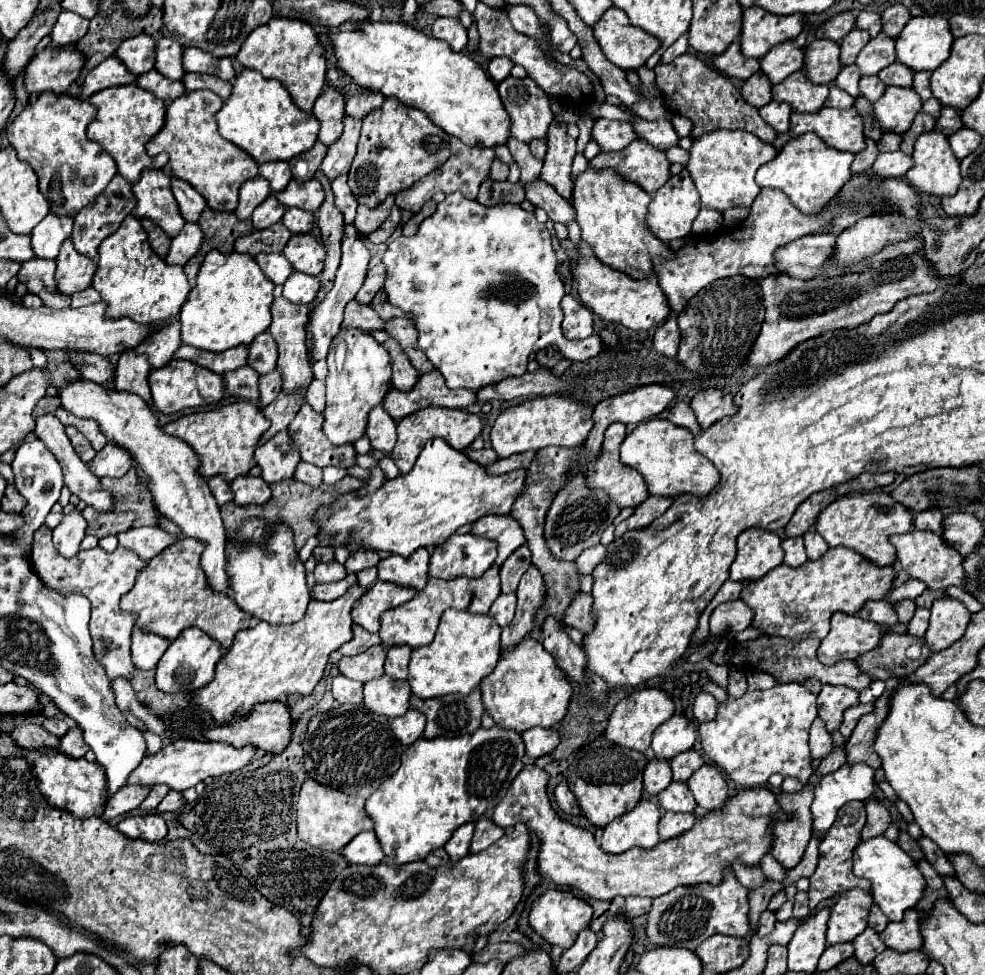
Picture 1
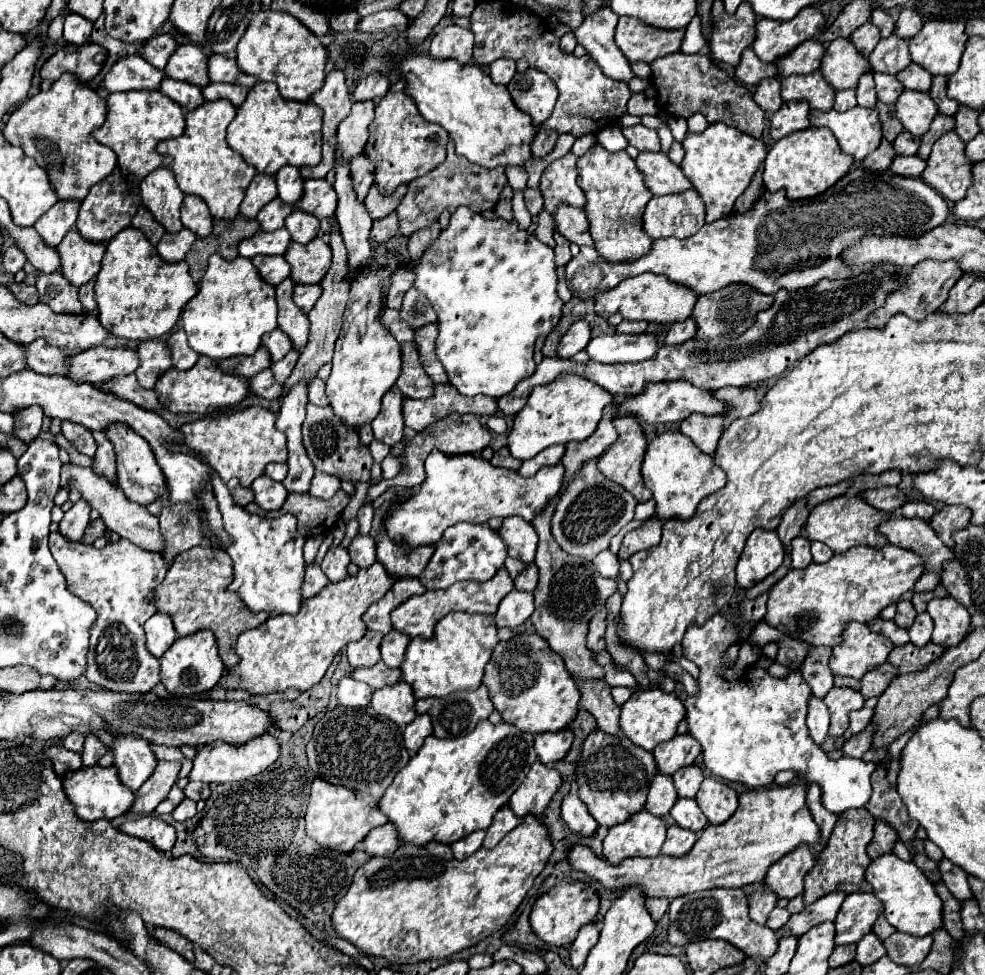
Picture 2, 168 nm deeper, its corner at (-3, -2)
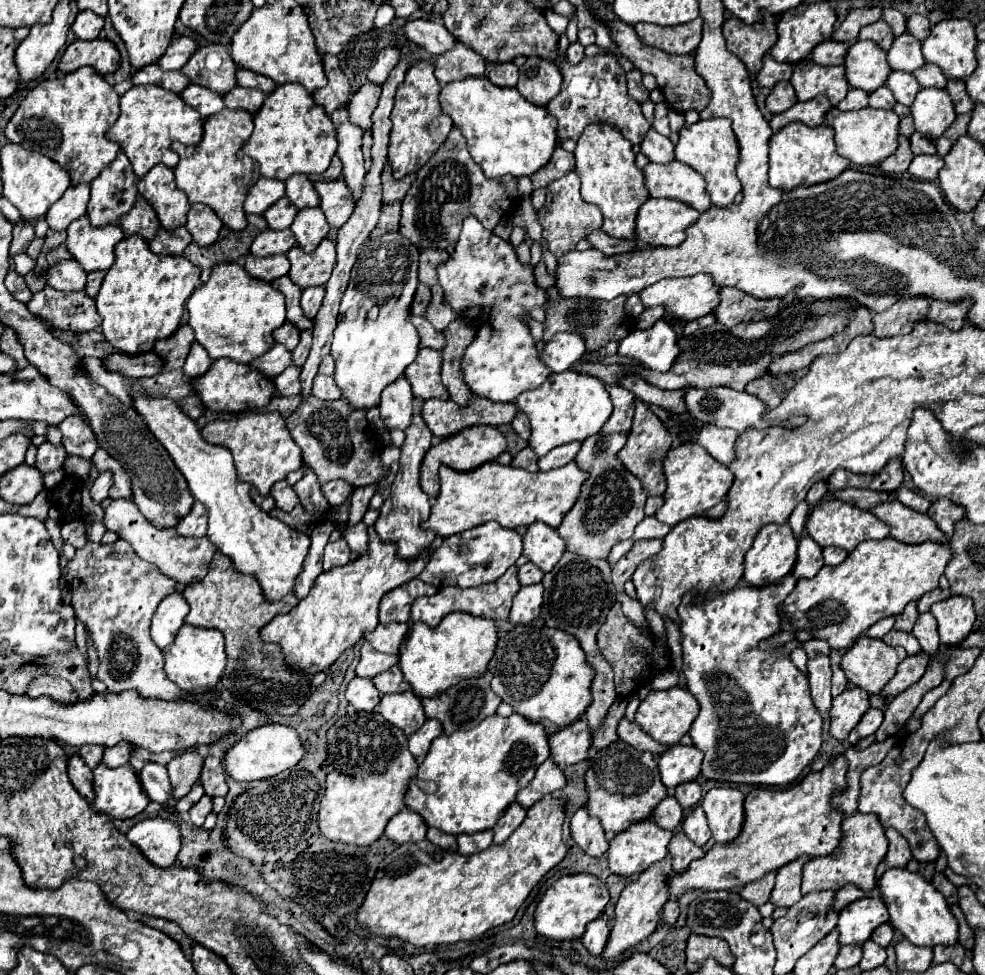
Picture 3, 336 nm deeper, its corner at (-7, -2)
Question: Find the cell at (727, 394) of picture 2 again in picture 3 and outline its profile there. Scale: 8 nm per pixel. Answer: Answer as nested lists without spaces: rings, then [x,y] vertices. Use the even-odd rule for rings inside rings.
[[[764,374],[764,376],[756,378],[756,380],[752,380],[752,382],[746,386],[746,392],[758,396],[770,410],[776,408],[776,406],[784,400],[784,396],[786,396],[784,384],[782,384],[778,378],[770,376],[770,374]]]

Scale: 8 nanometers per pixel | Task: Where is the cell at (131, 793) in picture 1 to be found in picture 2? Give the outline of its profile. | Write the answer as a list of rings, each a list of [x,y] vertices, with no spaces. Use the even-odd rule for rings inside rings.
[[[158,762],[152,776],[142,784],[140,790],[134,792],[134,804],[130,812],[134,814],[150,814],[166,798],[168,790],[174,786],[180,772],[180,762]]]

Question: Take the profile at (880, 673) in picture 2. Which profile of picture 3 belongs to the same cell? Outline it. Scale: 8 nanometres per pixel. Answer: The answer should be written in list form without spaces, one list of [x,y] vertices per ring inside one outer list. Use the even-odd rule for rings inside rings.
[[[926,654],[908,656],[904,662],[900,662],[896,676],[884,686],[882,696],[896,696],[896,694],[904,692],[908,686],[912,686],[914,682],[918,682],[924,676],[926,668],[928,668],[928,656]]]

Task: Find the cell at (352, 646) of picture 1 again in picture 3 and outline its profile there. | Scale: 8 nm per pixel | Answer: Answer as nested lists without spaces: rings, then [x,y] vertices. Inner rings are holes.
[[[368,642],[362,644],[362,658],[356,666],[356,674],[360,678],[374,678],[398,662],[398,654],[380,654]]]

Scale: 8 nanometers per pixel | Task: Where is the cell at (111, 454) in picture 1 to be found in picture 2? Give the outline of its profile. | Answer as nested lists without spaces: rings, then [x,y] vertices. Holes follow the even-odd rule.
[[[112,424],[106,430],[106,436],[110,438],[110,442],[114,444],[114,452],[116,452],[116,470],[118,470],[118,480],[120,480],[120,488],[124,490],[124,494],[132,500],[138,502],[142,506],[150,504],[152,500],[160,498],[164,494],[164,474],[162,474],[162,486],[160,486],[160,466],[154,460],[154,454],[148,446],[148,442],[144,438],[140,438],[136,432],[132,432],[128,426],[124,424]]]

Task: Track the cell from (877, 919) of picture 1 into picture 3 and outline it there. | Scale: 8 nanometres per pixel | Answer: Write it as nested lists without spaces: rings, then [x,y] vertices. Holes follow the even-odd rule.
[[[882,924],[882,926],[878,926],[878,928],[874,930],[874,934],[872,934],[872,940],[874,940],[876,944],[880,944],[882,948],[886,948],[886,946],[890,944],[892,936],[894,936],[894,930],[892,930],[892,926],[888,926],[888,924]]]

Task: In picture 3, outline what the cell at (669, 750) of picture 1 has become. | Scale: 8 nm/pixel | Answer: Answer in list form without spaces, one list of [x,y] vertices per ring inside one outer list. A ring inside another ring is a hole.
[[[676,744],[658,758],[660,776],[668,790],[674,790],[682,782],[696,780],[700,774],[700,764],[702,752],[696,746]]]

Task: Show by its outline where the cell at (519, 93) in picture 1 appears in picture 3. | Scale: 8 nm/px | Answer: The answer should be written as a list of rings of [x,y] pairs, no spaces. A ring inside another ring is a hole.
[[[528,56],[518,70],[520,80],[516,88],[528,102],[536,106],[546,106],[560,92],[562,74],[554,62]]]

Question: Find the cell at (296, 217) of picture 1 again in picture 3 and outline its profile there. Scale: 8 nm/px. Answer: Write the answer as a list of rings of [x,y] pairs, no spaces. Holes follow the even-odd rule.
[[[308,208],[308,210],[300,210],[296,214],[290,230],[296,236],[296,244],[304,252],[312,252],[312,250],[316,250],[320,240],[326,238],[330,226],[320,208],[312,208],[312,210]]]

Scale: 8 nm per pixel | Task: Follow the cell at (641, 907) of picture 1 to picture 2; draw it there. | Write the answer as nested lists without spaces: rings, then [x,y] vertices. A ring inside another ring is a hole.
[[[648,898],[646,900],[646,910],[650,912],[652,920],[658,922],[666,914],[666,910],[668,910],[668,900],[666,898]]]

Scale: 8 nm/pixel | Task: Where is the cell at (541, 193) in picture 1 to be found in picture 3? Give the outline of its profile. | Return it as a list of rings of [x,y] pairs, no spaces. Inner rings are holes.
[[[596,230],[588,236],[588,242],[602,250],[604,254],[620,254],[620,252],[632,252],[632,248],[638,248],[636,240],[622,240],[622,238],[612,238],[608,234],[604,234],[602,230]]]

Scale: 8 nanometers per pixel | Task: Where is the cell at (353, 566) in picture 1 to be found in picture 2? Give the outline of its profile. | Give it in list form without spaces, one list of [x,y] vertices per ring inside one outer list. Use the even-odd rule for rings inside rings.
[[[356,536],[348,546],[348,554],[358,568],[368,568],[376,562],[376,542],[370,536]]]

